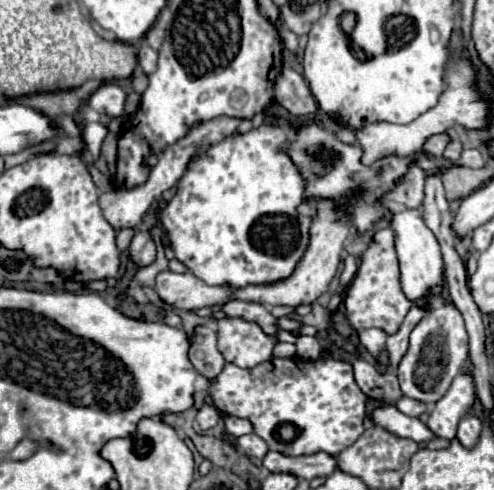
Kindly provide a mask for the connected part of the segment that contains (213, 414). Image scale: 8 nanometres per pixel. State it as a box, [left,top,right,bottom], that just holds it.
[195,405,221,431]

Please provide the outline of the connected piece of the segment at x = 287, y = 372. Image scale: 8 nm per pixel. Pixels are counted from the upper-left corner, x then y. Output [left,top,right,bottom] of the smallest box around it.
[209,357,367,457]

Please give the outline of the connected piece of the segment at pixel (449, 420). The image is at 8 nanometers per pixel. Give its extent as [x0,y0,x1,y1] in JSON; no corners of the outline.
[427,371,477,439]

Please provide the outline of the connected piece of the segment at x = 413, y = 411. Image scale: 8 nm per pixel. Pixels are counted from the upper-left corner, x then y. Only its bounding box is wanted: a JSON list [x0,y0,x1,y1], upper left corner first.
[395,397,427,417]

